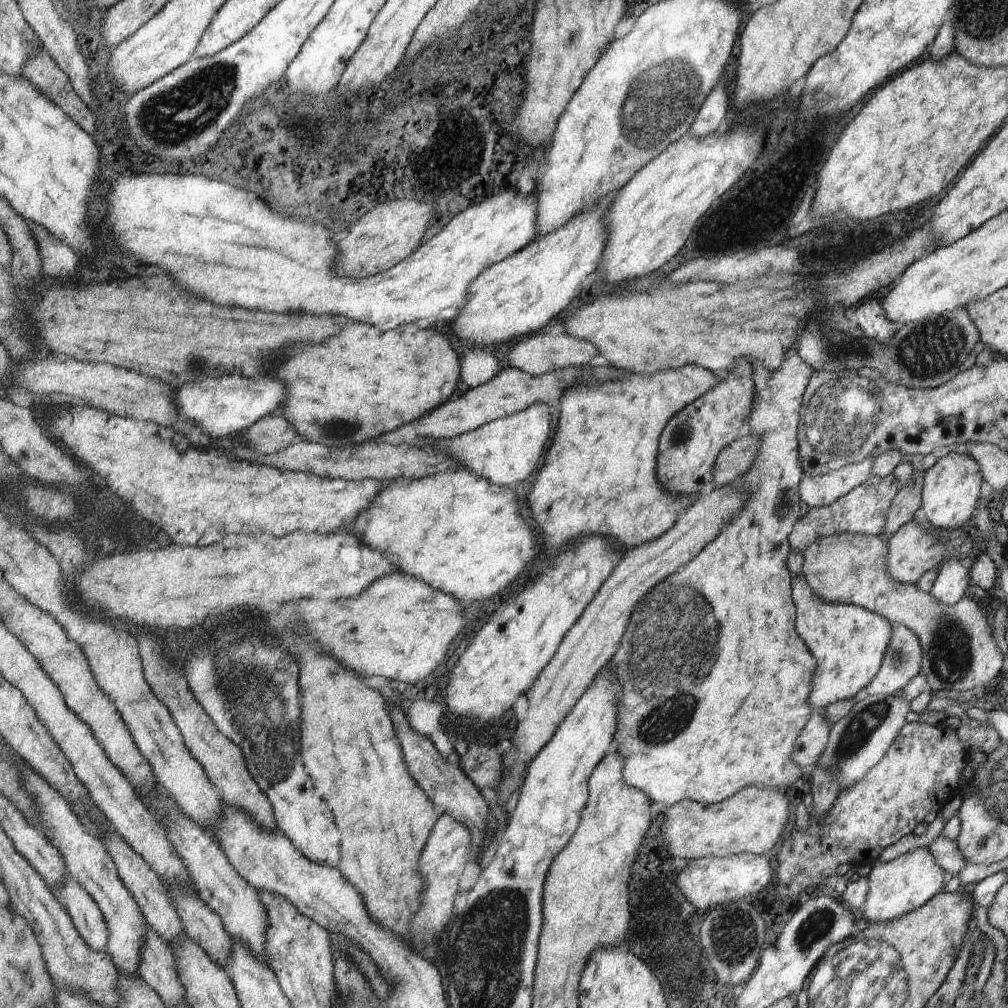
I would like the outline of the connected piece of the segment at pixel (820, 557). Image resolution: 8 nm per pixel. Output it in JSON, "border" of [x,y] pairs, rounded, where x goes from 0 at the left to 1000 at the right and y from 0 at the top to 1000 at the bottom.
{"border":[[[839,529],[818,531],[806,536],[796,547],[796,572],[803,583],[816,597],[848,600],[881,615],[883,620],[896,620],[910,632],[915,645],[913,668],[918,672],[923,686],[964,685],[970,689],[977,681],[989,675],[995,661],[993,646],[987,640],[982,620],[971,602],[960,590],[947,599],[935,600],[921,587],[916,587],[909,578],[894,579],[886,575],[879,566],[879,537],[876,533]]]}

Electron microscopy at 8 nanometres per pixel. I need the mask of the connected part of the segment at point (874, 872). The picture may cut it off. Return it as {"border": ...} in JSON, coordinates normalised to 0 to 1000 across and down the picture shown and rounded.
{"border":[[[920,840],[907,841],[880,855],[869,855],[865,860],[856,864],[861,873],[861,884],[854,903],[856,911],[862,916],[878,915],[912,901],[935,883],[934,877],[936,877],[935,869],[937,866],[937,863],[928,855],[927,849],[924,849]]]}

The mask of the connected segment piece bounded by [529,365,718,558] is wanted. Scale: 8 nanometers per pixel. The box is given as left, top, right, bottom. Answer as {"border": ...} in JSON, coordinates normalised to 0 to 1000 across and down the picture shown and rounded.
{"border":[[[680,362],[673,366],[660,366],[655,370],[641,372],[636,370],[625,371],[624,374],[615,374],[614,379],[602,379],[602,381],[594,380],[593,378],[581,378],[573,380],[570,384],[563,386],[558,401],[556,403],[556,414],[552,423],[553,433],[549,442],[545,444],[547,452],[541,452],[541,460],[533,472],[531,482],[525,488],[525,504],[529,504],[529,514],[533,516],[533,522],[537,524],[539,536],[541,536],[541,546],[545,554],[555,552],[557,546],[561,546],[568,536],[576,534],[576,532],[600,532],[600,535],[607,537],[610,542],[615,542],[616,545],[625,547],[626,545],[635,543],[644,537],[652,536],[657,533],[663,526],[666,526],[672,515],[674,515],[682,504],[686,503],[691,493],[672,493],[664,489],[662,485],[655,479],[654,469],[652,468],[652,457],[655,450],[655,435],[659,431],[660,424],[665,420],[668,414],[671,414],[674,409],[680,407],[685,401],[691,397],[691,394],[698,392],[703,386],[706,386],[711,380],[712,375],[701,366],[691,362]]]}

